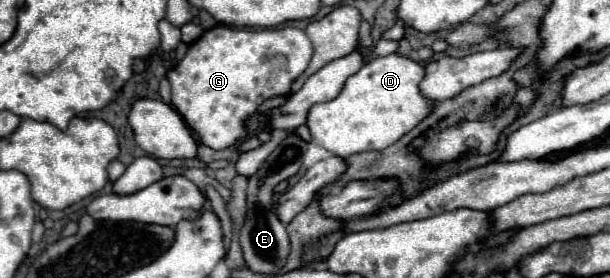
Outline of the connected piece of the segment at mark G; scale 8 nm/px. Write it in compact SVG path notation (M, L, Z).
M218 24L192 42L186 56L168 70L172 106L206 146L224 150L248 136L246 118L264 100L290 94L292 82L306 70L310 54L310 40L294 26L250 30Z

